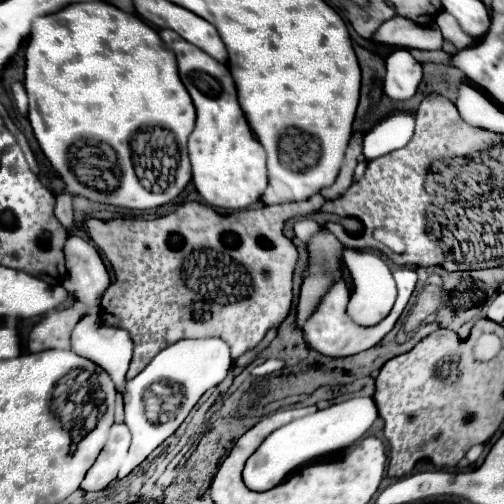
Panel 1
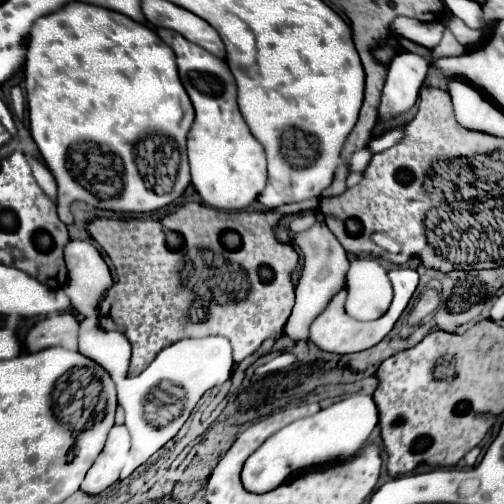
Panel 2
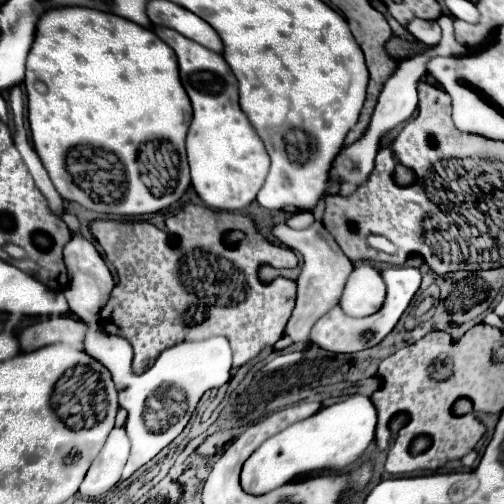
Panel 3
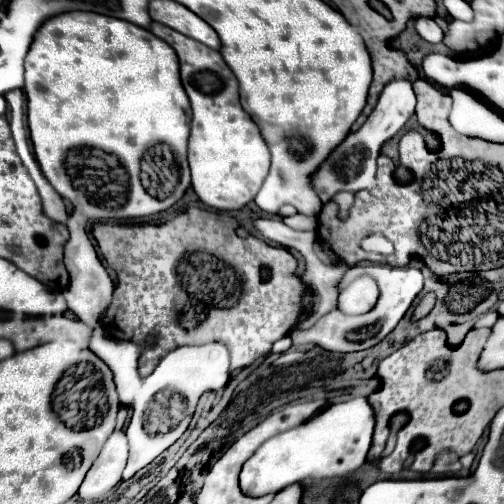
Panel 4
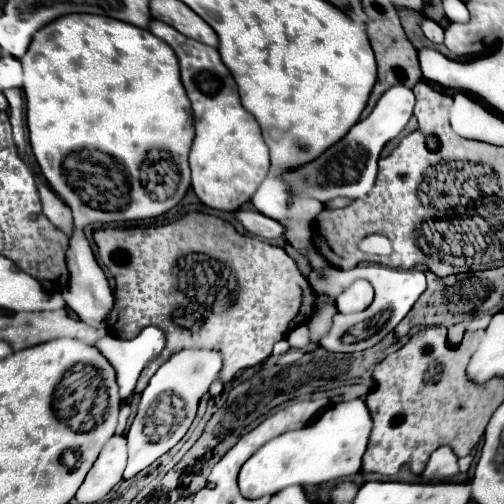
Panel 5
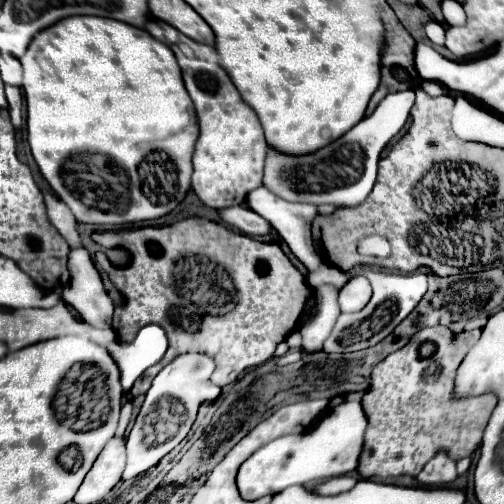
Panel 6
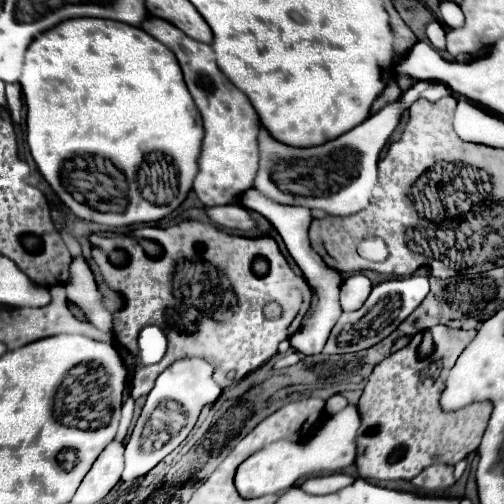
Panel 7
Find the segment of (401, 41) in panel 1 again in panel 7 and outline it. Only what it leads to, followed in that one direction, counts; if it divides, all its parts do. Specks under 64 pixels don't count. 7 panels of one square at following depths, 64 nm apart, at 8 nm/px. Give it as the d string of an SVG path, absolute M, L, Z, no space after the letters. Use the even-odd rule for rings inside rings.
M430 22L426 26L426 36L428 36L430 44L438 50L444 50L444 34L446 32L444 32L444 26L440 22Z

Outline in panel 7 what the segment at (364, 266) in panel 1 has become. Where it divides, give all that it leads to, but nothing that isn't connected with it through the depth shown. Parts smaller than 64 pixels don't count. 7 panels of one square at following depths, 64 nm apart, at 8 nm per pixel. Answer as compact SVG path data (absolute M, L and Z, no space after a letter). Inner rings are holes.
M352 274L348 276L342 286L340 286L340 304L342 304L342 310L356 310L364 304L364 300L368 298L372 290L372 284L370 280L364 276L364 274Z

